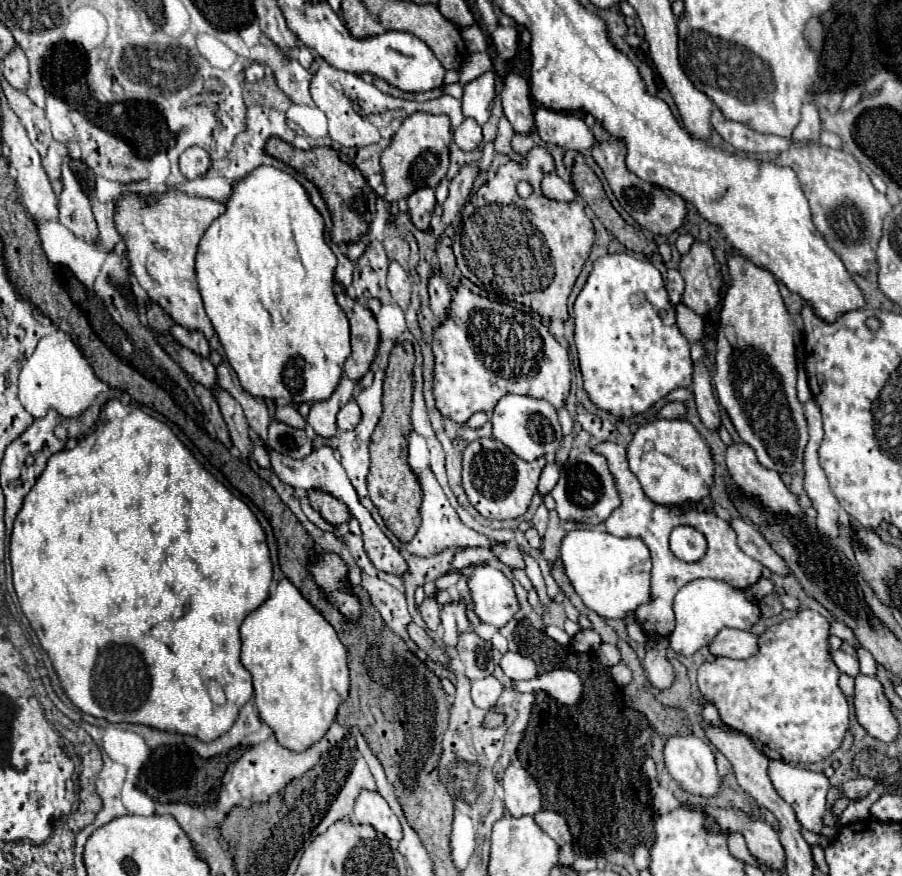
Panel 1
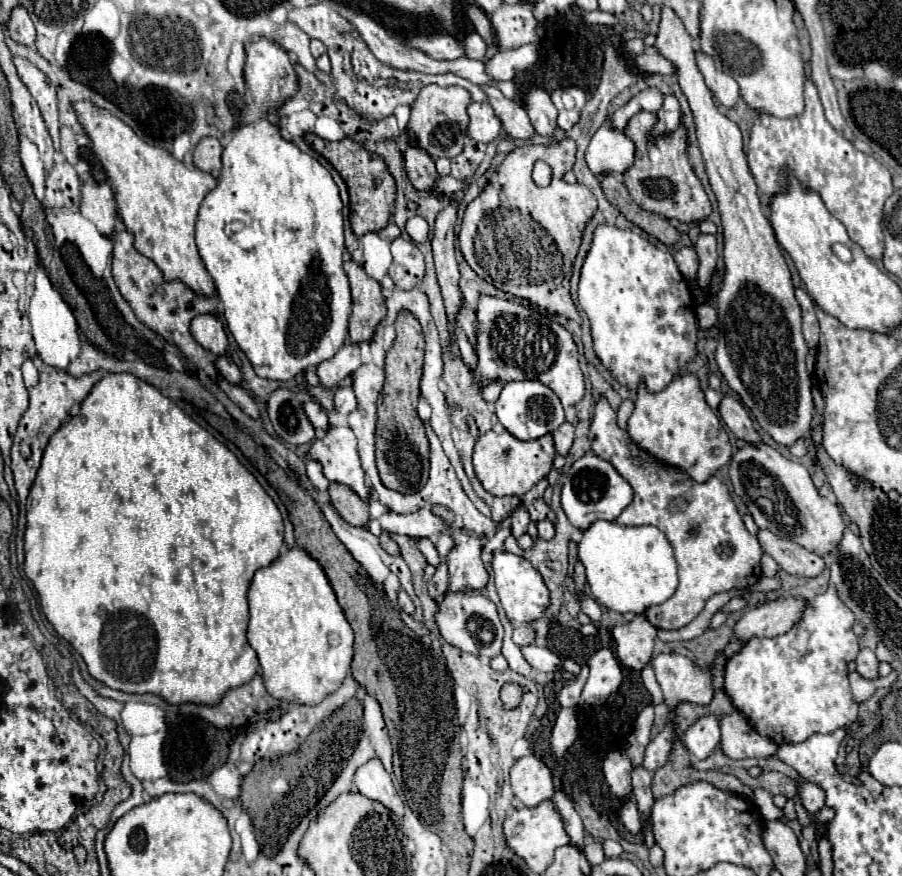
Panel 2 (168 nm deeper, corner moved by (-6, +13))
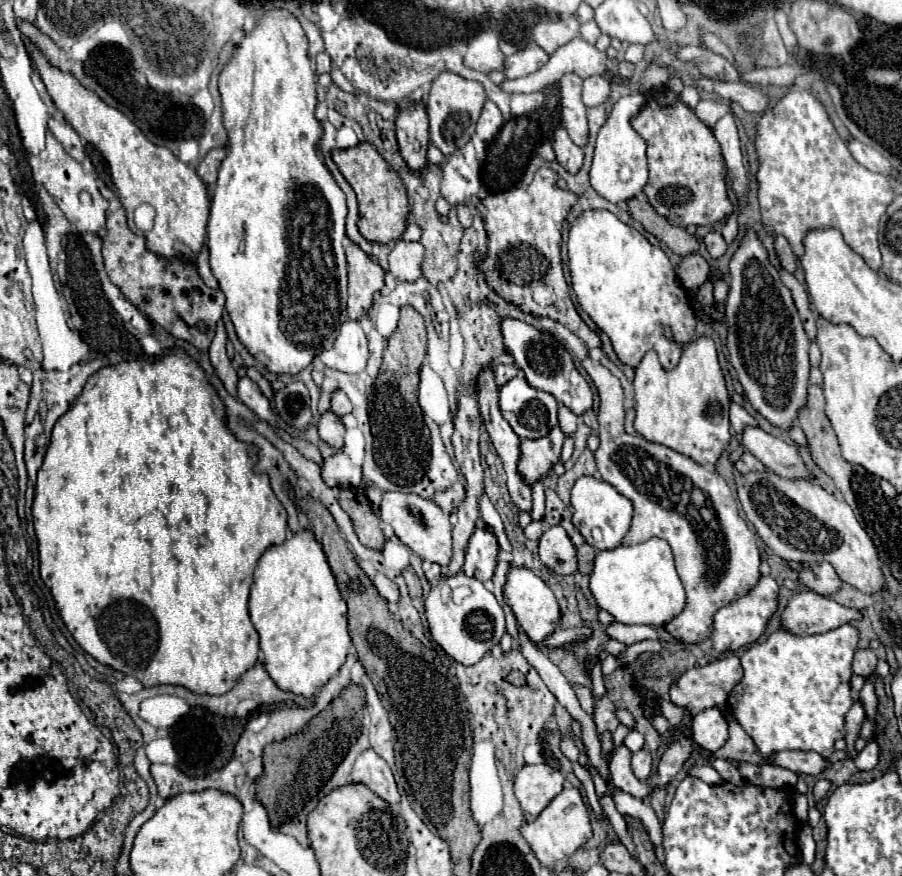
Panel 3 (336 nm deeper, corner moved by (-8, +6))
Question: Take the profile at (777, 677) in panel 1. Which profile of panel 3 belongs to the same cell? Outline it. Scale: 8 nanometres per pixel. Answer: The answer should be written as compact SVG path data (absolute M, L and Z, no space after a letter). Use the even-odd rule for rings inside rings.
M844 623L832 631L820 635L796 637L788 631L776 631L768 635L760 645L752 643L744 655L740 657L744 677L734 685L728 707L736 721L746 729L746 733L754 739L756 747L770 755L774 751L784 749L800 749L800 751L816 751L826 759L834 753L834 743L844 737L844 719L848 709L852 707L852 659L858 649L858 629L850 623Z

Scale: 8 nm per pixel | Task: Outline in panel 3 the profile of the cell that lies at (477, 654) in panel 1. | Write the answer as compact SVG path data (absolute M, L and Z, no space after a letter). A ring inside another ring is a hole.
M458 573L454 577L440 577L440 583L432 587L426 597L426 619L430 625L432 639L458 663L474 665L480 661L494 645L500 643L506 633L504 611L496 597L474 577Z

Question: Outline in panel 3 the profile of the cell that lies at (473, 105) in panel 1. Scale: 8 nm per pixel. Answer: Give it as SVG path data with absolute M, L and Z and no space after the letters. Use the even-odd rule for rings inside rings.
M524 45L522 49L518 49L514 55L506 57L504 63L504 75L508 79L516 79L516 77L524 77L534 73L536 69L540 69L544 63L548 61L548 53L536 45Z

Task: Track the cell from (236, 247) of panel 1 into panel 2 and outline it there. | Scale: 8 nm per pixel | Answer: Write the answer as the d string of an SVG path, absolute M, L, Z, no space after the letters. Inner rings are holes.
M258 38L252 40L246 46L246 62L244 62L244 86L242 90L236 90L238 94L228 94L228 104L236 114L236 126L234 126L234 136L232 140L226 144L224 152L222 152L222 170L220 170L220 178L218 178L218 186L206 194L206 198L202 200L202 206L198 210L198 220L196 220L196 244L198 244L198 252L216 284L216 292L218 298L224 306L224 316L228 322L228 328L232 332L232 336L236 338L240 350L248 356L254 372L262 378L270 378L270 380L292 380L294 376L302 374L308 366L318 366L322 360L328 360L330 356L334 356L334 352L346 342L348 338L348 318L350 318L350 308L352 308L352 300L350 300L350 286L348 286L348 278L346 272L342 268L342 256L344 256L344 234L342 234L342 200L338 194L338 186L332 180L332 174L310 154L302 152L300 148L296 148L292 142L284 140L280 136L280 130L274 122L270 122L270 110L274 106L282 106L288 98L292 98L292 94L298 92L298 74L294 70L294 62L290 60L288 52L274 40L268 38Z

